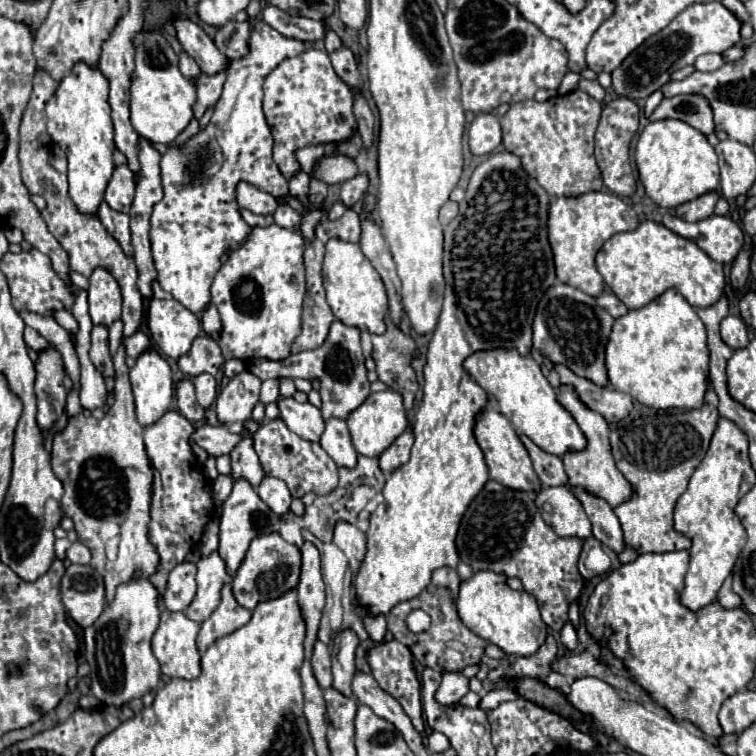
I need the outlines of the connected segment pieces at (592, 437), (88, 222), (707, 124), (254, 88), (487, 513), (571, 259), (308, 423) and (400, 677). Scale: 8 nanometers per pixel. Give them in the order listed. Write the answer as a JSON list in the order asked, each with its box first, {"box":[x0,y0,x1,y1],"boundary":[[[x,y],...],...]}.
[{"box":[559,387,631,507],"boundary":[[[561,387],[559,391],[559,401],[561,405],[575,417],[577,425],[581,427],[581,431],[585,433],[587,437],[587,447],[579,453],[567,453],[563,457],[563,463],[565,463],[565,473],[569,475],[569,485],[571,487],[581,487],[585,489],[589,495],[595,495],[595,497],[601,497],[605,499],[611,507],[617,507],[621,503],[625,503],[627,499],[631,499],[631,483],[627,483],[627,479],[621,475],[621,471],[615,467],[615,459],[611,455],[611,443],[609,443],[609,425],[607,421],[591,411],[589,407],[585,407],[579,397],[575,395],[575,391],[571,387]]]},{"box":[19,71,143,337],"boundary":[[[37,71],[33,79],[33,93],[27,103],[27,109],[23,113],[21,121],[21,149],[19,149],[19,161],[21,161],[21,173],[23,173],[23,183],[33,195],[41,195],[47,201],[47,207],[41,211],[49,231],[55,235],[55,239],[61,243],[61,247],[69,255],[69,265],[73,271],[89,277],[95,267],[107,269],[115,281],[121,287],[123,295],[123,337],[133,335],[143,319],[143,297],[137,289],[137,267],[131,257],[123,253],[119,243],[105,231],[101,221],[95,215],[83,215],[77,211],[75,203],[71,201],[67,193],[67,175],[59,173],[57,169],[51,167],[49,163],[49,143],[51,137],[45,129],[47,115],[45,115],[45,103],[55,95],[57,91],[57,81],[51,79],[45,71]]]},{"box":[651,95,715,135],"boundary":[[[677,95],[671,99],[663,99],[661,105],[653,111],[651,121],[659,119],[679,119],[699,129],[703,135],[715,131],[713,111],[709,103],[701,95]]]},{"box":[151,21,305,313],"boundary":[[[255,21],[251,27],[251,41],[249,41],[249,55],[241,59],[229,61],[227,69],[227,81],[223,87],[223,95],[215,103],[215,113],[205,129],[199,129],[191,139],[187,139],[183,145],[167,145],[167,151],[161,155],[161,179],[163,179],[163,199],[153,207],[151,215],[151,249],[157,269],[157,281],[161,287],[171,293],[183,307],[187,307],[193,313],[201,313],[209,301],[211,293],[209,287],[213,283],[215,273],[221,269],[221,257],[227,251],[233,251],[241,247],[251,227],[243,221],[239,213],[239,205],[235,199],[235,187],[245,181],[255,185],[259,191],[273,195],[280,204],[290,197],[289,187],[277,165],[273,163],[271,149],[273,149],[273,137],[271,129],[265,121],[261,101],[263,101],[263,81],[265,77],[283,61],[289,57],[299,55],[305,45],[297,39],[287,39],[281,33],[277,33],[273,27],[269,27],[263,21]]]},{"box":[457,481,585,633],"boundary":[[[489,481],[481,493],[473,499],[469,509],[465,511],[457,535],[457,551],[459,559],[473,567],[473,571],[495,571],[505,577],[517,577],[523,583],[523,589],[531,593],[541,609],[541,617],[547,627],[551,627],[555,633],[561,631],[561,627],[569,621],[567,611],[571,603],[577,603],[581,597],[581,591],[585,587],[585,579],[577,571],[577,561],[581,555],[583,541],[577,537],[563,539],[555,535],[555,531],[541,519],[539,509],[535,507],[535,495],[525,491],[515,491],[509,487],[503,487],[497,481]]]},{"box":[549,190,639,297],"boundary":[[[608,190],[591,191],[577,199],[557,197],[549,205],[549,243],[555,255],[555,271],[561,283],[573,285],[583,293],[595,297],[605,289],[605,281],[595,267],[595,255],[603,243],[615,233],[633,231],[639,225],[639,217],[631,205],[621,201]]]},{"box":[279,397,325,443],"boundary":[[[287,397],[279,399],[279,411],[281,411],[279,417],[285,421],[285,425],[301,439],[315,443],[321,439],[325,431],[325,421],[319,407],[311,405],[309,401],[297,403],[293,397]]]},{"box":[365,639,427,747],"boundary":[[[395,639],[383,641],[383,643],[373,645],[371,649],[367,649],[365,659],[367,659],[367,663],[369,663],[369,667],[371,667],[371,673],[373,673],[375,681],[379,683],[379,687],[401,703],[401,707],[403,707],[403,711],[409,715],[413,727],[421,733],[423,745],[427,747],[427,733],[425,733],[423,707],[421,707],[421,683],[419,683],[419,677],[417,677],[415,665],[413,665],[413,655],[411,655],[409,647],[403,645],[403,643],[399,643],[399,641],[395,641]]]}]

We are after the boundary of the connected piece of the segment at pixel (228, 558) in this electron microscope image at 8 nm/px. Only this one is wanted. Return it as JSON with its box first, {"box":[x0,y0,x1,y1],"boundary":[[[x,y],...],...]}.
{"box":[217,479,281,575],"boundary":[[[245,479],[235,481],[231,495],[223,503],[223,515],[219,519],[219,547],[217,547],[217,551],[219,551],[219,557],[225,561],[227,573],[233,575],[237,571],[237,567],[243,563],[251,539],[279,531],[279,523],[281,523],[281,519],[259,499],[255,489]]]}

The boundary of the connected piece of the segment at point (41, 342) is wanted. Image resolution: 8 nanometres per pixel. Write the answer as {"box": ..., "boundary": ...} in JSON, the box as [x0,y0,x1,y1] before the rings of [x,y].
{"box":[25,327,47,351],"boundary":[[[25,327],[25,343],[29,347],[33,347],[35,351],[41,351],[41,349],[47,347],[47,341],[35,329],[31,329],[31,327]]]}

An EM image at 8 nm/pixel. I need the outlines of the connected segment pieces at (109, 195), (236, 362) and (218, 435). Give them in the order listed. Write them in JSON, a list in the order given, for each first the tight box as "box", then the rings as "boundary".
[{"box":[105,165,135,213],"boundary":[[[127,165],[115,167],[113,177],[107,185],[105,191],[105,203],[121,213],[127,213],[135,195],[135,181],[133,181],[133,171]]]},{"box":[223,359,245,377],"boundary":[[[229,359],[227,363],[225,363],[225,367],[223,367],[223,373],[227,375],[227,377],[235,377],[235,375],[239,375],[239,373],[243,373],[245,371],[245,363],[241,361],[241,359]]]},{"box":[191,425,241,457],"boundary":[[[205,425],[195,429],[191,439],[199,443],[199,447],[203,447],[209,455],[219,457],[235,449],[235,445],[241,441],[241,433],[231,433],[225,425],[215,425],[215,427]]]}]

